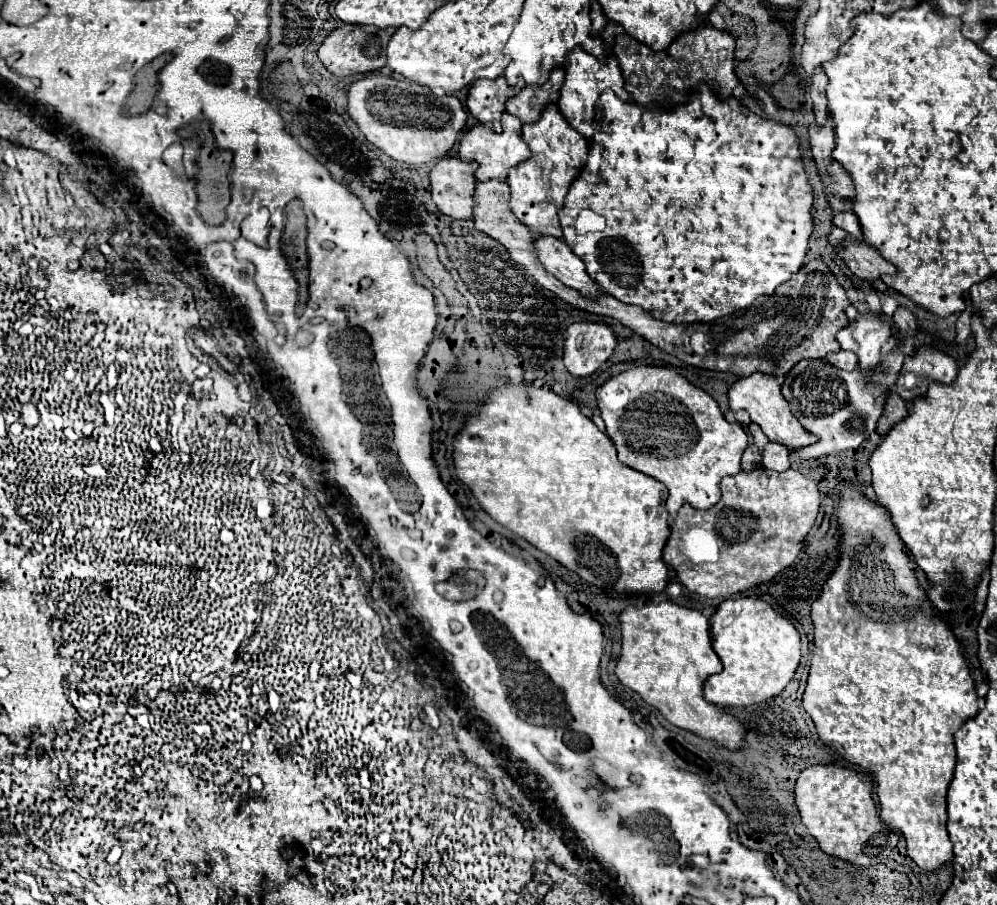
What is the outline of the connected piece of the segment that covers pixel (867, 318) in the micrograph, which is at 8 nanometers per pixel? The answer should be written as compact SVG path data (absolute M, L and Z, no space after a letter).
M876 312L860 314L846 328L838 332L838 342L842 350L852 350L860 360L860 370L874 370L882 356L882 346L892 336L890 322Z

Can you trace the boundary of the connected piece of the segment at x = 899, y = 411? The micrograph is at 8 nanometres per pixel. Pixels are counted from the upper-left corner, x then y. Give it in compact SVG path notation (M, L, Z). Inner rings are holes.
M890 394L888 400L886 400L886 406L884 406L884 414L882 414L882 418L878 420L876 432L878 432L880 436L886 436L886 434L890 432L890 428L892 428L894 424L898 424L900 420L904 420L906 416L908 416L908 404L906 404L900 396Z

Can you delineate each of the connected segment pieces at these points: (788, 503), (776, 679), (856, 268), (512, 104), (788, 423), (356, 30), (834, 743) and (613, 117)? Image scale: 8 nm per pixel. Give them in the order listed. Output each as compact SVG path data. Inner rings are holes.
M760 466L752 472L738 472L724 478L720 488L722 500L716 506L696 510L684 504L678 510L664 548L664 562L676 570L678 580L690 592L706 598L728 598L788 568L820 510L816 482L792 468L774 472Z
M742 596L742 598L728 598L724 600L716 614L710 618L710 632L712 632L712 648L720 656L724 670L714 674L704 684L704 698L716 706L748 706L756 702L764 702L776 694L780 694L786 684L794 678L794 672L800 664L800 634L796 626L780 616L768 602Z
M832 228L828 234L830 246L842 248L838 254L846 266L862 280L868 280L870 284L880 278L880 274L894 274L894 264L890 264L874 246L866 244L864 240L854 240L842 232L842 228Z
M558 68L558 70L554 70L552 78L544 86L540 86L540 88L526 86L518 96L510 98L506 102L506 110L512 116L520 116L520 120L524 120L522 124L530 124L530 120L538 120L538 116L542 114L542 108L546 108L544 104L556 104L556 100L560 96L562 80L564 80L564 70Z
M756 372L756 374L748 376L748 378L740 378L736 384L730 386L728 398L730 398L730 408L732 410L746 410L750 414L752 422L762 428L762 432L768 436L770 442L784 444L788 450L800 450L804 446L810 446L810 444L818 442L818 436L806 432L798 424L796 416L792 414L790 404L782 396L780 384L778 384L778 380L774 376L766 376L766 374Z
M344 24L328 34L328 38L318 48L318 58L326 66L328 72L334 76L352 76L352 74L368 74L376 72L386 66L386 46L390 36L394 34L394 28L378 30L374 26L354 26Z
M846 484L844 492L842 492L842 500L840 500L838 522L840 522L840 528L842 528L842 556L838 560L836 572L824 584L824 590L822 590L820 598L812 604L814 656L812 656L810 676L808 676L808 684L806 684L806 690L804 690L802 704L804 704L804 710L810 714L810 718L814 720L820 740L826 746L830 746L832 750L836 750L842 758L846 758L848 762L868 770L874 776L874 780L878 784L880 818L892 830L898 830L906 838L906 852L918 864L918 868L924 870L924 872L934 872L934 870L942 868L944 864L952 862L952 858L954 858L952 844L950 844L948 830L946 830L946 822L948 822L946 794L948 794L948 786L950 786L950 780L952 780L952 774L954 774L954 760L956 760L954 732L966 720L974 718L978 714L978 710L980 710L978 708L978 696L976 696L974 680L970 676L970 670L968 670L968 664L966 664L964 656L958 650L958 640L954 638L954 634L950 630L950 624L934 610L934 604L930 602L926 592L920 588L918 576L910 568L910 554L902 546L900 538L896 536L896 528L894 528L894 524L892 524L892 520L890 520L890 516L886 512L886 508L880 508L874 502L866 500L854 488L854 484Z
M698 84L698 90L690 94L690 100L672 112L662 110L646 110L640 104L634 102L622 102L614 92L602 94L596 104L596 120L594 120L594 138L590 142L588 162L576 182L570 186L570 194L564 200L564 208L560 210L560 226L564 230L564 240L572 248L572 252L586 264L586 272L604 288L606 294L614 296L616 300L622 300L624 304L634 304L650 312L654 318L672 322L672 324L694 324L694 322L712 322L716 318L722 318L724 314L730 314L738 308L750 306L758 296L766 296L774 292L774 288L782 282L786 282L794 272L798 272L804 264L804 256L808 250L808 236L812 234L812 188L808 184L804 164L800 158L798 138L794 136L792 128L784 124L776 124L772 120L764 120L750 110L742 108L738 100L728 98L720 100L710 86ZM580 210L594 210L600 216L606 218L606 228L596 234L576 236L574 222Z

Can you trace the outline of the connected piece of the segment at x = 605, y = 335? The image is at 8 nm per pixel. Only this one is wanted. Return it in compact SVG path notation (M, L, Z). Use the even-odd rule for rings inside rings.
M574 322L568 326L564 366L572 376L594 374L614 352L616 336L606 324Z

